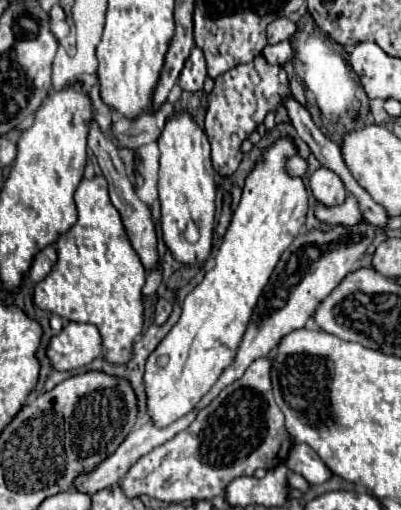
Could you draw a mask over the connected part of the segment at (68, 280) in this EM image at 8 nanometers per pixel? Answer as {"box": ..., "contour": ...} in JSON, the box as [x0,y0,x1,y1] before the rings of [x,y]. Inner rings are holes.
{"box":[34,176,146,364],"contour":[[[104,176],[82,180],[74,200],[78,222],[58,238],[58,262],[54,270],[36,284],[34,304],[66,320],[94,324],[102,336],[106,362],[126,364],[134,356],[132,346],[144,326],[142,288],[146,270],[126,236],[120,212],[110,202]]]}

